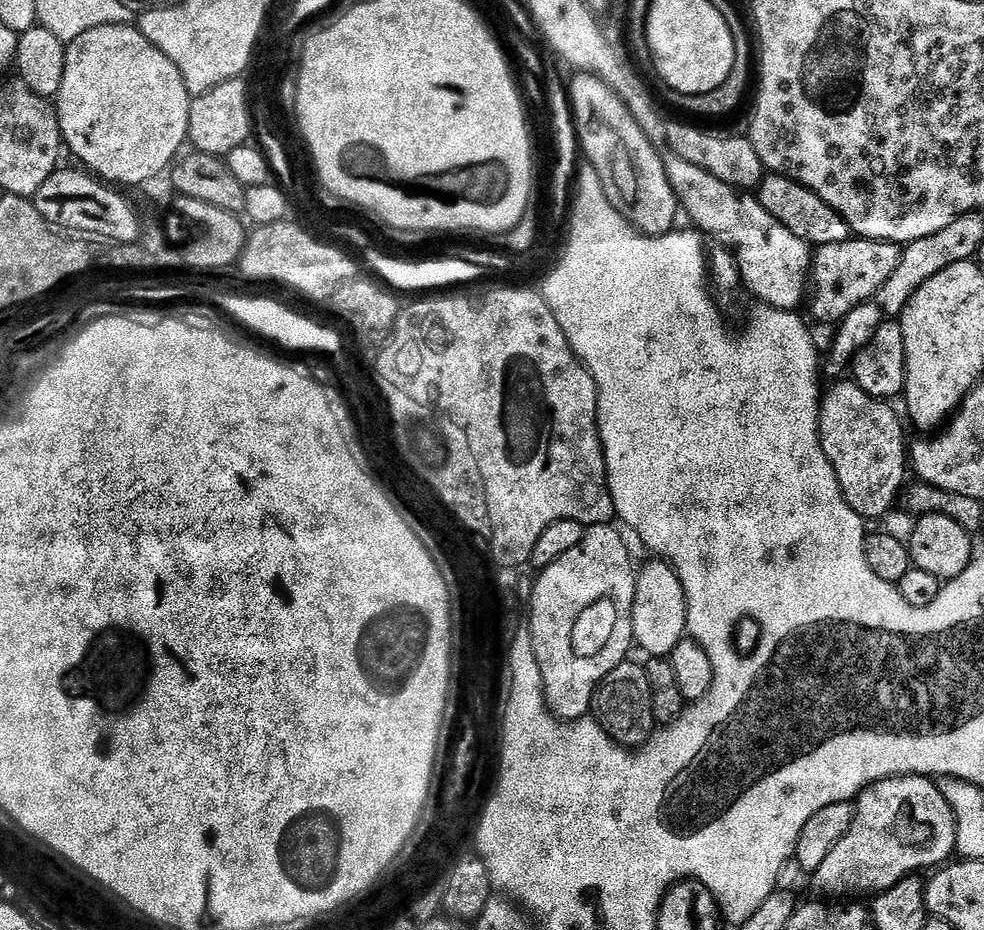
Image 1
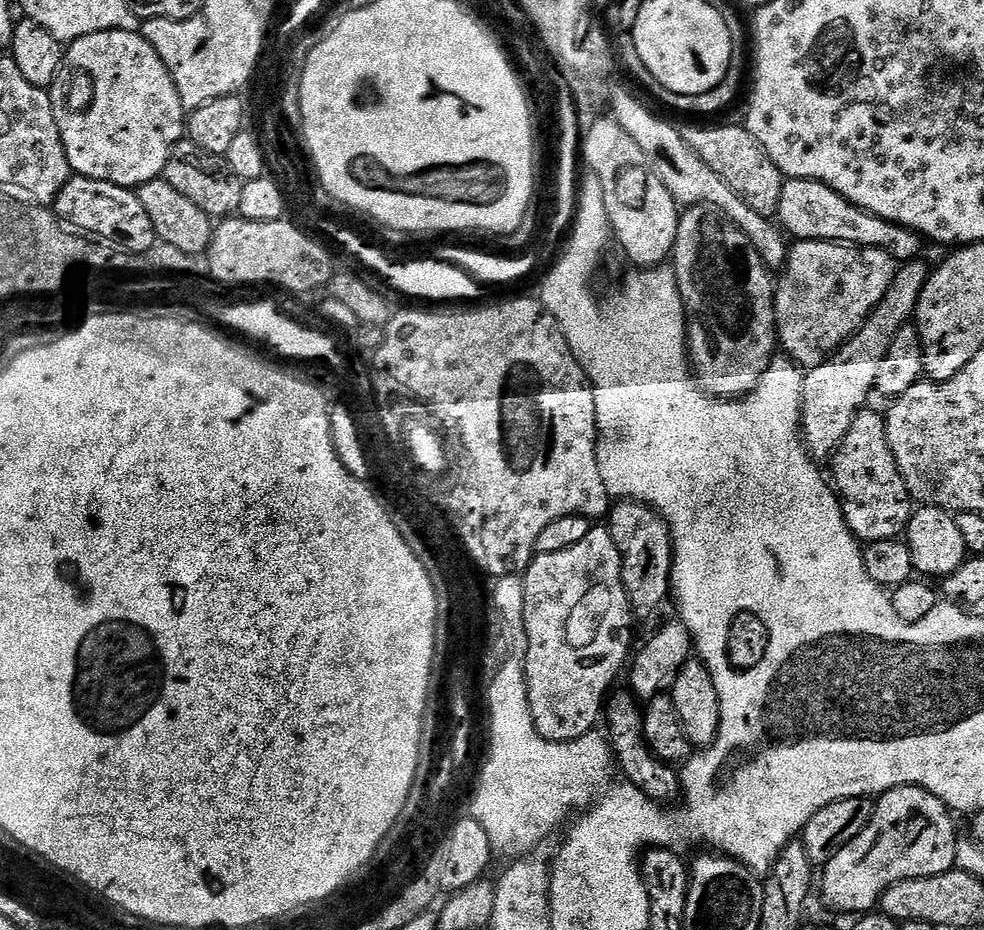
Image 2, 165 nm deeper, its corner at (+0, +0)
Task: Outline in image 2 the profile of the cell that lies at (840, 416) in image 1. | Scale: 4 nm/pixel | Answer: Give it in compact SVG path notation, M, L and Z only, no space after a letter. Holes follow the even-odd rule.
M865 406L856 413L846 436L831 457L831 464L831 479L843 501L844 520L858 540L872 543L895 539L907 529L914 504L890 450L886 420L881 413L879 416L872 406Z

